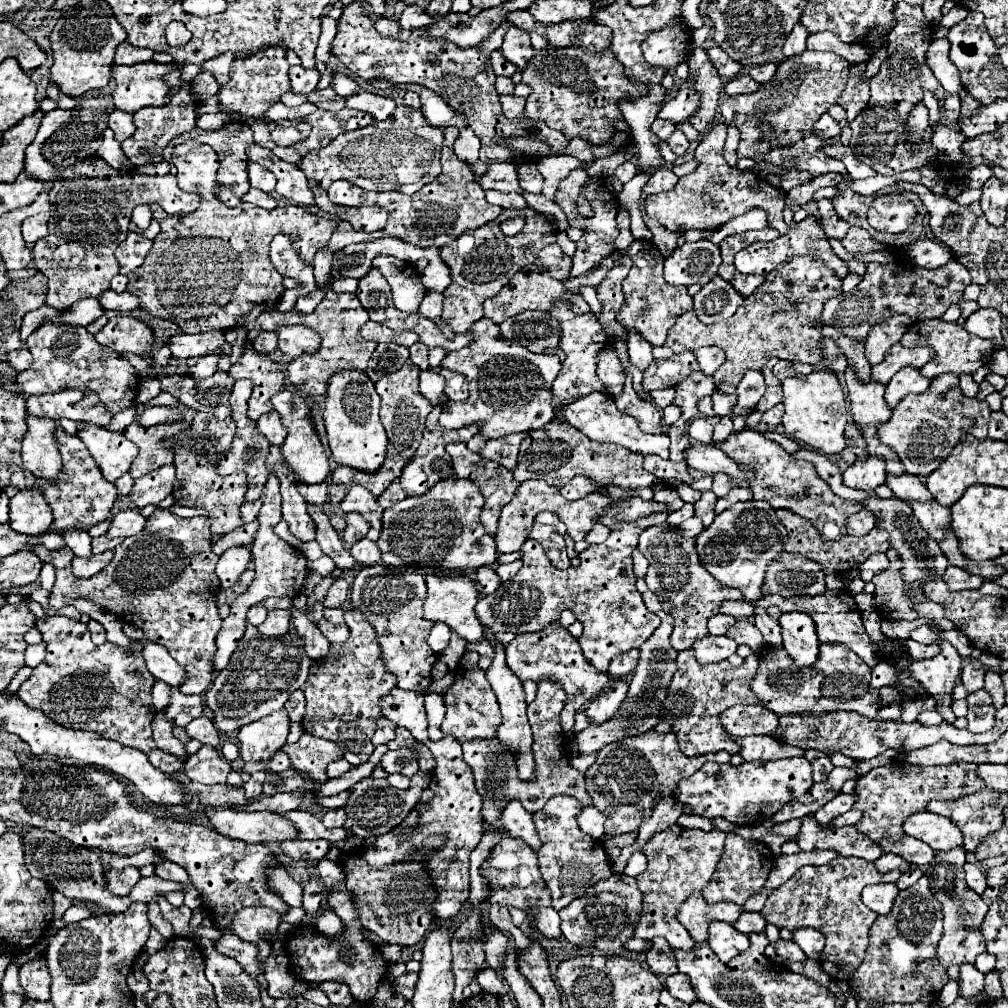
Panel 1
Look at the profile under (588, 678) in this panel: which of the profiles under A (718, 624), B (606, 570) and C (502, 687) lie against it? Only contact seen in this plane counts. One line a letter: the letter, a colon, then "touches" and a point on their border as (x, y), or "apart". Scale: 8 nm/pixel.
A: apart
B: touches (587, 660)
C: touches (510, 668)

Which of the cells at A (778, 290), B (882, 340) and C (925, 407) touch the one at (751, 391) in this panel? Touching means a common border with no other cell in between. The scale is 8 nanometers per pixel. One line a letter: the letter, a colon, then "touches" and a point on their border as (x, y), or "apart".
A: touches (743, 377)
B: apart
C: apart

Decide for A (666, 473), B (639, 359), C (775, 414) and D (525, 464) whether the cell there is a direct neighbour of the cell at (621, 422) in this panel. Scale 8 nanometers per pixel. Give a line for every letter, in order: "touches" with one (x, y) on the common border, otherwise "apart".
A: touches (656, 455)
B: apart
C: apart
D: touches (596, 440)

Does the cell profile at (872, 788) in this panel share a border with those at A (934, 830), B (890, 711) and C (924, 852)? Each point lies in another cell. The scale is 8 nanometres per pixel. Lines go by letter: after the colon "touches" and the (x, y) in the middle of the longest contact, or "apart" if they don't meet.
A: touches (910, 816)
B: apart
C: touches (891, 838)

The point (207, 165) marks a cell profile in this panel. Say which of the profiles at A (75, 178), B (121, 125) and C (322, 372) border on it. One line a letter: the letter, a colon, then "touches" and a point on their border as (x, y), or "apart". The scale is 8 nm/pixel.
A: touches (183, 190)
B: apart
C: touches (261, 313)

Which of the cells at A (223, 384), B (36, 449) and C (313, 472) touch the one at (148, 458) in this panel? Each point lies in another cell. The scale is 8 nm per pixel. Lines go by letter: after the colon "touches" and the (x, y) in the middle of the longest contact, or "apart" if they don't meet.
A: touches (173, 456)
B: apart
C: apart

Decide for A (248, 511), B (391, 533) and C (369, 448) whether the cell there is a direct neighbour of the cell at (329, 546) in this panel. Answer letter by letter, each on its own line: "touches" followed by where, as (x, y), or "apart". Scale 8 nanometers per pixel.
A: apart
B: apart
C: apart

